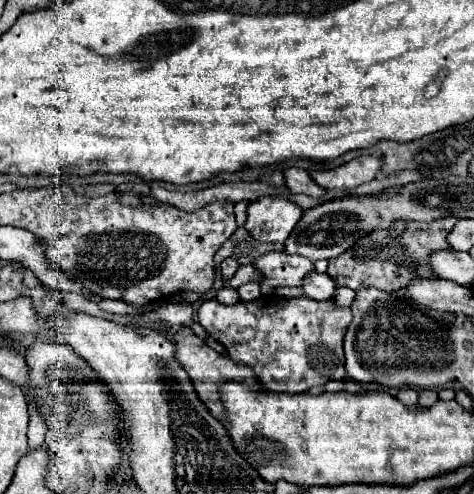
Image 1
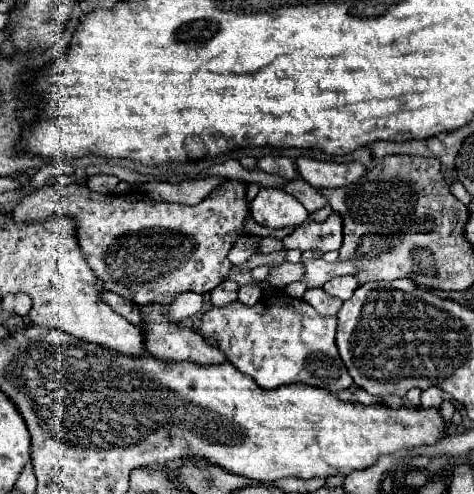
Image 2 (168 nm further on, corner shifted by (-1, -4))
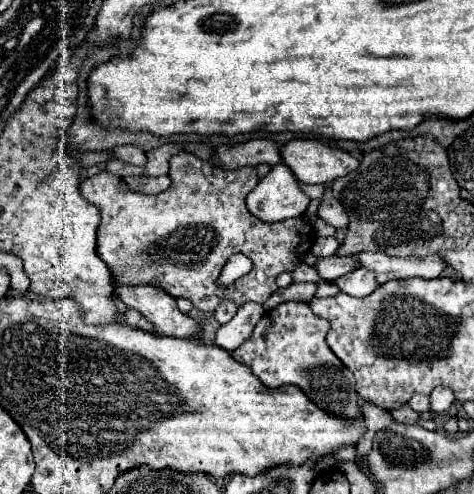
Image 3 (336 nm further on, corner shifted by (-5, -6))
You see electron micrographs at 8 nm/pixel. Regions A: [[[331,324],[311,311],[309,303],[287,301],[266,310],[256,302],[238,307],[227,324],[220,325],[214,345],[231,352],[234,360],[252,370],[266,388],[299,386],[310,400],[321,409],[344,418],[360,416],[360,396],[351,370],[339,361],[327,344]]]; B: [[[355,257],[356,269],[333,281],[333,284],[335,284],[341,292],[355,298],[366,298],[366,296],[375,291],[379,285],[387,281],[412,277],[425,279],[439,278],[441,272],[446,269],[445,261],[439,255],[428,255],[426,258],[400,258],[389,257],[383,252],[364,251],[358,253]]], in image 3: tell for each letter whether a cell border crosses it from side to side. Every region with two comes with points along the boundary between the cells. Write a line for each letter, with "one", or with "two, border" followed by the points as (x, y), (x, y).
A: two, border (265, 311), (251, 330), (250, 336), (230, 351)
B: two, border (356, 269), (358, 267), (369, 269), (379, 284)

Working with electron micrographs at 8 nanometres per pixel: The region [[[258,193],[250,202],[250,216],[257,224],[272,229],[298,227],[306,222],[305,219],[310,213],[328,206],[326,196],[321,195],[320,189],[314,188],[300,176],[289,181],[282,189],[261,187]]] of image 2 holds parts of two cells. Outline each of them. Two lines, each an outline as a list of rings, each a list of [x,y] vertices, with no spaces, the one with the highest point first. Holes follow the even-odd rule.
[[[300,176],[289,181],[283,189],[286,190],[288,194],[298,198],[299,203],[303,204],[309,213],[313,213],[316,210],[321,210],[321,208],[328,206],[326,196],[321,195],[320,189],[314,188],[314,186],[305,182]]]
[[[261,187],[258,193],[250,202],[250,216],[257,224],[282,229],[306,222],[310,213],[283,188]]]

